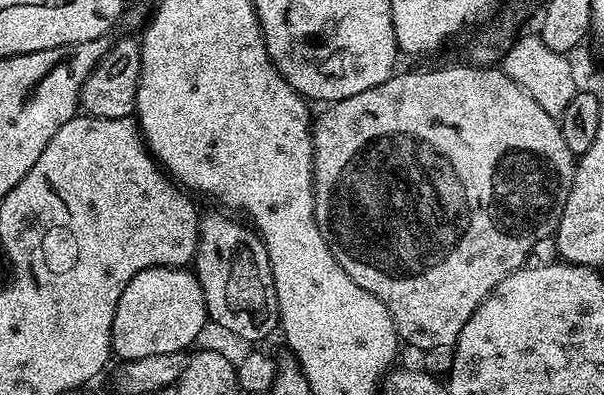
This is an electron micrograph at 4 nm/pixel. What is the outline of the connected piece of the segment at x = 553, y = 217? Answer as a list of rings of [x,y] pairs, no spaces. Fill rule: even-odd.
[[[497,66],[438,67],[435,71],[406,71],[395,73],[388,81],[356,97],[329,104],[322,116],[312,123],[314,137],[314,220],[336,261],[360,285],[368,289],[372,297],[379,299],[388,309],[399,340],[419,352],[436,349],[439,345],[453,347],[460,337],[460,329],[476,313],[478,306],[508,277],[527,262],[530,250],[541,239],[549,240],[558,230],[568,193],[572,189],[576,156],[564,142],[562,130],[555,116],[544,113],[512,77],[505,75]]]

